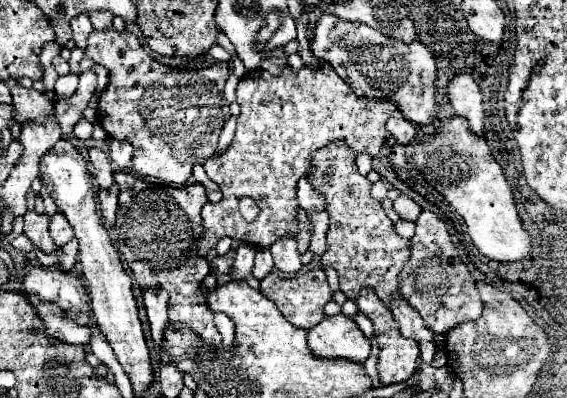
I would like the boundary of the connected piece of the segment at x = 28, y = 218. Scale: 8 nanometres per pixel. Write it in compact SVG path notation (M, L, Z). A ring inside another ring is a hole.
M27 211L25 215L25 227L23 227L23 235L29 237L35 247L39 247L45 253L55 251L55 243L51 241L49 235L49 223L51 217L47 213L37 213L37 211Z

